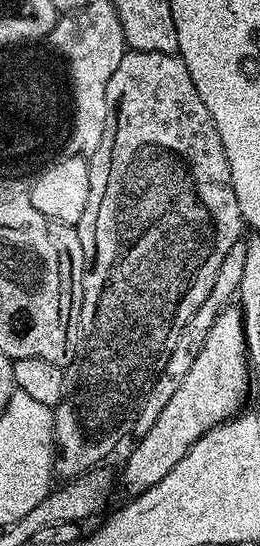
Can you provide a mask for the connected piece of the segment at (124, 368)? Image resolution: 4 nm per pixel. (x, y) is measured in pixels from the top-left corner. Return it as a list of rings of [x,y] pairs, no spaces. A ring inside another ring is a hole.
[[[128,50],[124,54],[124,58],[120,58],[120,66],[116,66],[112,78],[108,82],[108,90],[106,91],[108,98],[108,118],[104,126],[104,138],[100,138],[100,146],[89,157],[88,163],[90,173],[88,174],[88,206],[84,206],[84,214],[77,224],[78,237],[80,238],[80,246],[84,250],[84,274],[82,275],[82,309],[80,310],[80,326],[82,327],[80,339],[78,341],[78,352],[74,356],[73,364],[68,368],[68,379],[66,381],[66,396],[58,403],[58,407],[53,409],[54,413],[54,447],[56,455],[54,457],[54,470],[59,477],[73,478],[80,476],[84,472],[89,472],[91,468],[99,467],[106,459],[114,452],[114,447],[121,442],[122,438],[131,431],[134,417],[137,416],[139,408],[145,396],[152,390],[152,386],[162,376],[162,371],[168,366],[168,358],[172,355],[172,346],[176,346],[176,337],[180,335],[180,330],[184,327],[184,322],[188,322],[188,318],[192,318],[192,314],[196,314],[196,310],[200,307],[200,302],[204,302],[204,298],[208,298],[208,290],[212,290],[212,282],[216,282],[216,270],[220,270],[220,262],[224,262],[224,258],[228,254],[228,250],[232,250],[232,246],[239,243],[241,232],[244,232],[244,221],[240,214],[240,202],[236,202],[236,190],[232,186],[232,174],[228,166],[228,158],[224,154],[224,146],[220,142],[220,134],[216,130],[216,126],[212,122],[212,114],[208,114],[208,106],[204,106],[204,102],[200,102],[200,94],[196,94],[196,86],[192,86],[192,74],[188,74],[188,66],[184,66],[182,57],[177,54],[156,54],[155,52],[136,52]]]

